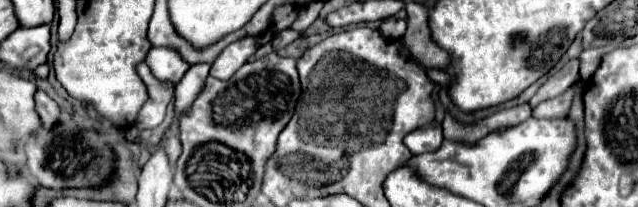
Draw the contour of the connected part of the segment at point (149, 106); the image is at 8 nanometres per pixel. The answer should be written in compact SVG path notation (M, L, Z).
M139 63L137 73L143 79L143 83L147 85L149 99L141 107L141 111L135 119L135 125L141 131L143 129L155 129L165 119L165 109L167 109L169 101L173 99L173 91L163 91L163 87L159 87L159 79L155 79L151 75L151 69L147 67L147 63Z

